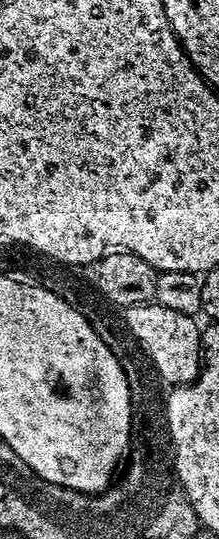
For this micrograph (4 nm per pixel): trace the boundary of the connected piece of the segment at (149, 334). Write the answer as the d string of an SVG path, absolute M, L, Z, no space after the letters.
M156 303L133 305L123 313L123 325L128 336L137 345L141 344L140 352L147 358L152 372L162 382L165 380L166 386L169 387L187 385L190 381L196 381L198 373L201 372L203 329L200 324L197 326L197 323L194 318L183 315L179 311L170 311L169 308Z

